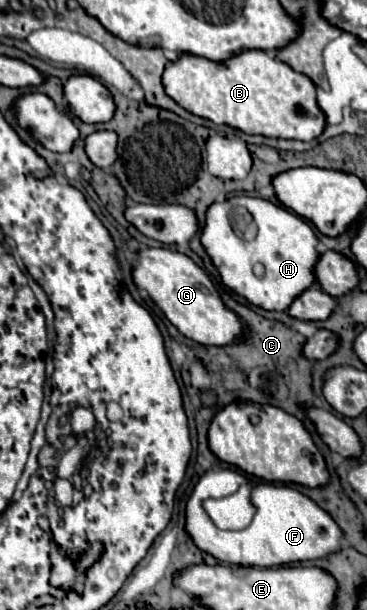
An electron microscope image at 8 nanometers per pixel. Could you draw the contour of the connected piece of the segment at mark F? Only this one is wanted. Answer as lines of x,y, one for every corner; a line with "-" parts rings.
231,469
207,471
201,481
195,485
189,501
187,501
187,533
195,541
195,545
215,559
223,563
235,563
243,567
277,567
285,563
301,563
321,559
331,555
333,551
341,551
343,531
331,519
327,511
323,511
317,503
313,503
307,495
297,489
273,483
259,483
253,487
251,505
255,507
255,517
249,527
241,531
223,531
219,529
207,511
203,509
203,501
211,497
225,497
235,493
247,479

